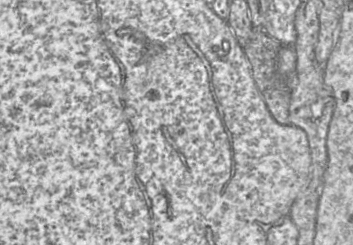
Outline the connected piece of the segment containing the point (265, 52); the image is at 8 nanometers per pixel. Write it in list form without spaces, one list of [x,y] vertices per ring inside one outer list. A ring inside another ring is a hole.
[[[254,27],[245,41],[237,41],[250,64],[253,79],[269,113],[276,122],[280,124],[290,124],[290,89],[283,77],[278,73],[278,52],[283,44],[267,35],[262,29]]]

